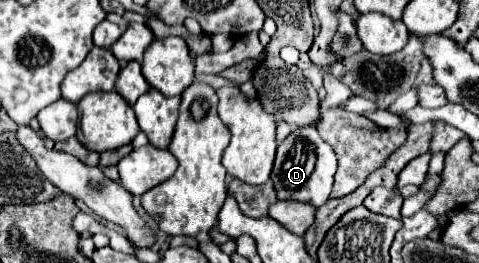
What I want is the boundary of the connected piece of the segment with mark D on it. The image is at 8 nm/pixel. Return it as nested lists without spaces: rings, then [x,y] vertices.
[[[297,128],[277,148],[271,180],[279,200],[297,200],[319,208],[329,200],[335,170],[337,170],[337,156],[333,148],[319,136],[319,132],[315,128]]]

